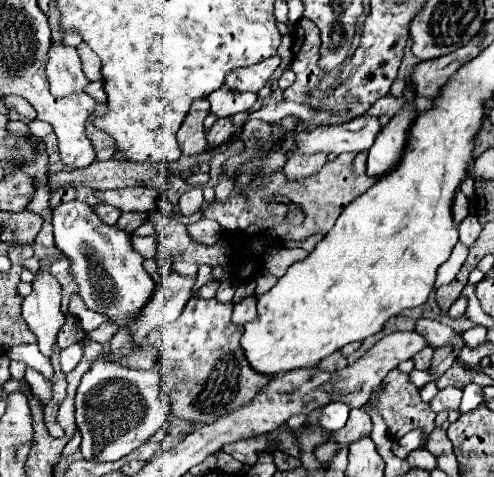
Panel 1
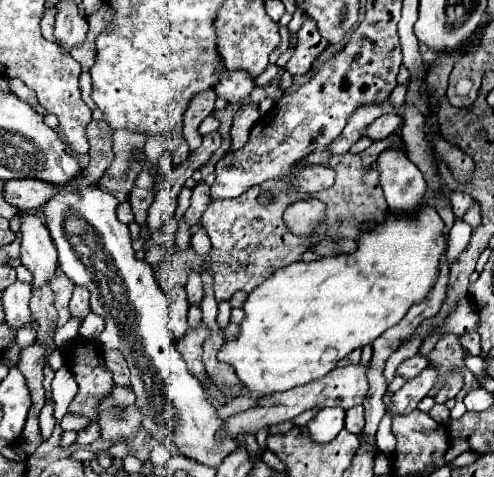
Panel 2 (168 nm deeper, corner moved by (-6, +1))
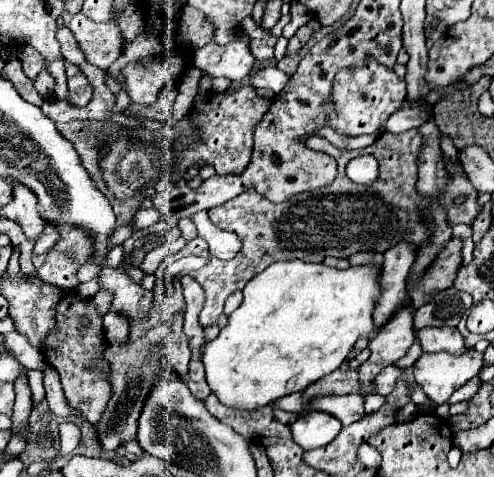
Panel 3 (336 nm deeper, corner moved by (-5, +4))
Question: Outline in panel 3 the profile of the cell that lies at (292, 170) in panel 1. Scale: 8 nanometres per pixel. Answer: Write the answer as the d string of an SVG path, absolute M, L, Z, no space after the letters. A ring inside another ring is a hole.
M368 60L362 68L356 68L354 72L338 72L334 82L336 114L330 116L330 126L336 132L348 136L374 134L390 114L398 112L404 106L406 96L408 94L404 80L400 80L392 70L374 64L374 60Z

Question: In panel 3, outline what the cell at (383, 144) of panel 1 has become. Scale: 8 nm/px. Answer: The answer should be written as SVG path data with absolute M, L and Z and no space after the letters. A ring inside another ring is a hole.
M400 240L394 248L384 252L382 284L386 284L386 292L382 292L382 304L378 304L378 312L374 312L374 318L378 320L376 328L380 328L398 310L398 306L408 302L404 288L414 260L416 248L408 240Z

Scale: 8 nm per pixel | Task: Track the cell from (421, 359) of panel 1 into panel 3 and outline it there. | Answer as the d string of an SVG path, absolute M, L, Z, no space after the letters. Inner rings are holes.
M394 364L386 366L386 368L378 374L378 380L376 380L376 394L388 396L388 394L394 390L394 386L396 386L398 378L402 376L402 372L404 372L404 370L398 368L398 366L394 366Z

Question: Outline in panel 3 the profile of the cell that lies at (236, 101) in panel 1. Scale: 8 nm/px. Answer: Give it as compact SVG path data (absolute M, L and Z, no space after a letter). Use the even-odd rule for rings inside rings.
M240 40L226 46L206 44L194 52L194 66L206 72L210 78L228 78L230 82L242 82L254 66L254 56Z

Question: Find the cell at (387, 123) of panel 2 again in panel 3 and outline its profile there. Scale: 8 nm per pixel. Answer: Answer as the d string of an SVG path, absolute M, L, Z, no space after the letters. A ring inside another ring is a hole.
M404 106L400 108L398 112L394 112L384 128L386 132L392 132L392 134L400 134L400 132L406 132L410 128L418 128L424 120L428 118L428 112L426 110L418 110L418 108L410 108L410 106Z

